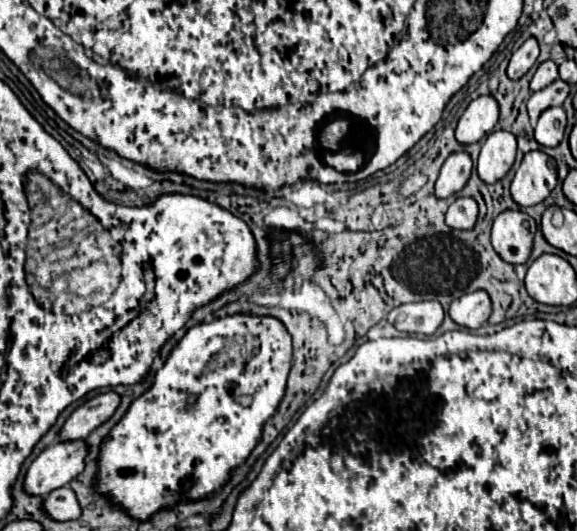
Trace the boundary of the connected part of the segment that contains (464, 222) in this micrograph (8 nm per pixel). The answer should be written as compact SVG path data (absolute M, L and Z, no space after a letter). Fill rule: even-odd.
M458 197L448 213L446 213L446 225L452 229L472 229L478 219L478 205L470 197Z

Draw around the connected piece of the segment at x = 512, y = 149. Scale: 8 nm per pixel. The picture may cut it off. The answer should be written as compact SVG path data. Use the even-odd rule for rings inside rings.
M494 131L486 137L478 157L478 177L484 183L500 181L512 167L516 157L516 137L508 131Z

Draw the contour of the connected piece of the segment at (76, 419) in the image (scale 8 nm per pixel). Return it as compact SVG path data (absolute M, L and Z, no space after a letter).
M114 391L88 399L68 417L64 429L60 431L60 439L72 441L72 439L88 437L94 429L98 429L104 421L108 421L114 415L118 405L120 405L120 395Z

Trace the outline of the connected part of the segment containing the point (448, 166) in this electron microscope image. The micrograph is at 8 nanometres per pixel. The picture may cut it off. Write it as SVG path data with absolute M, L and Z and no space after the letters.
M464 151L452 153L440 169L440 177L436 179L436 185L434 185L434 195L438 199L446 199L446 197L456 195L466 185L470 171L472 171L470 155Z

